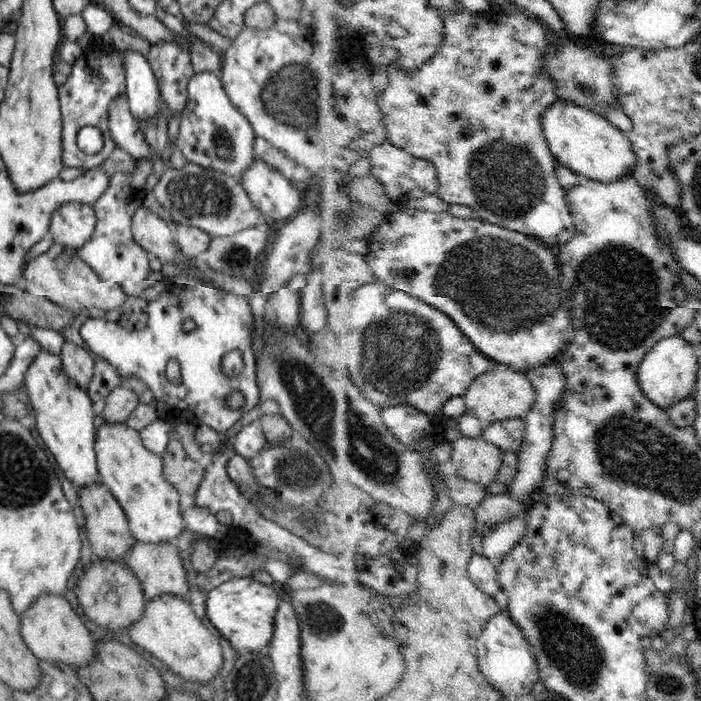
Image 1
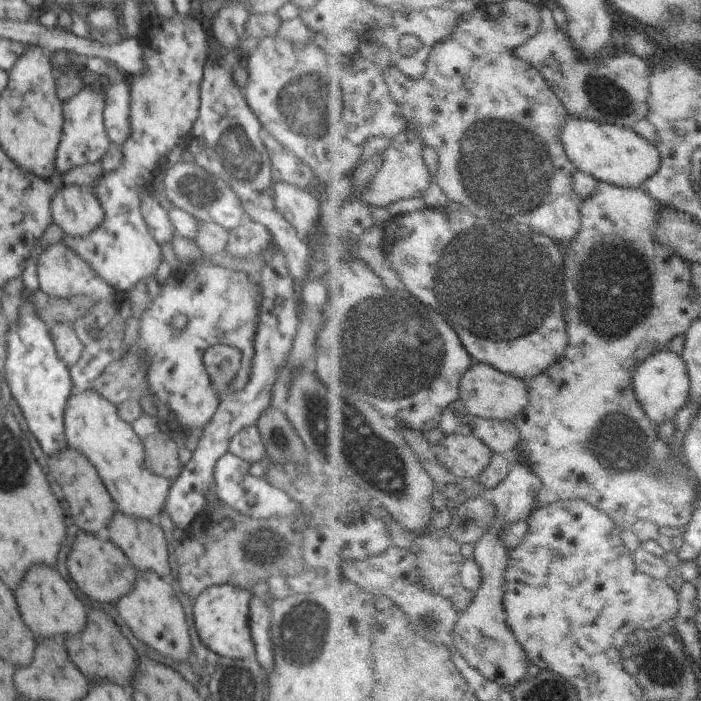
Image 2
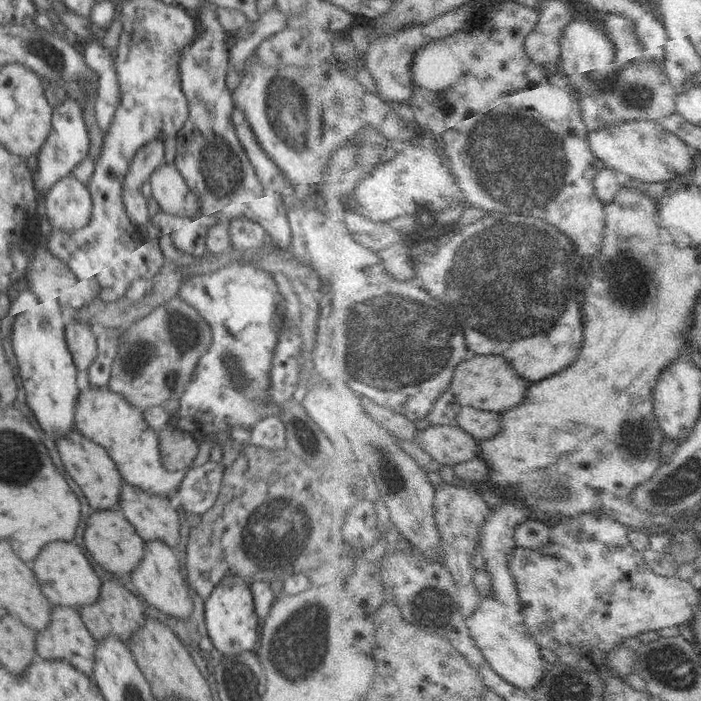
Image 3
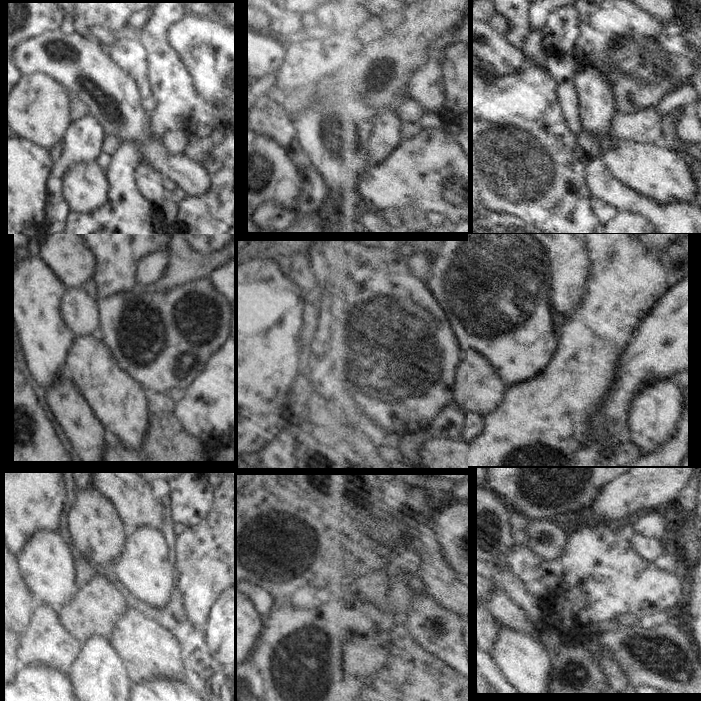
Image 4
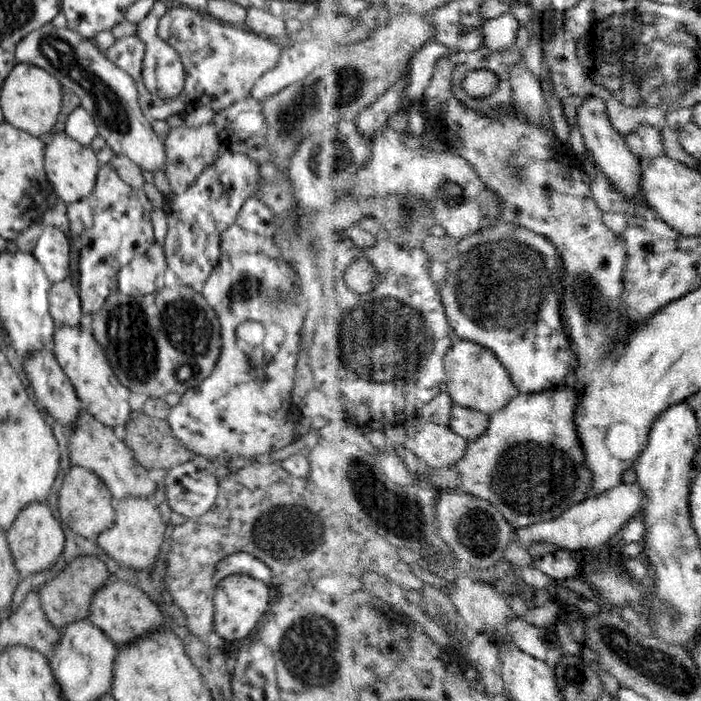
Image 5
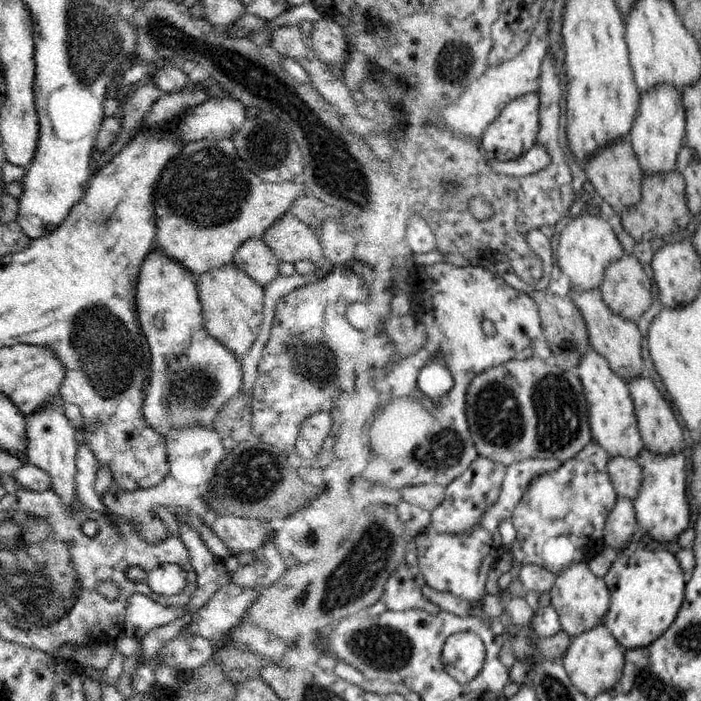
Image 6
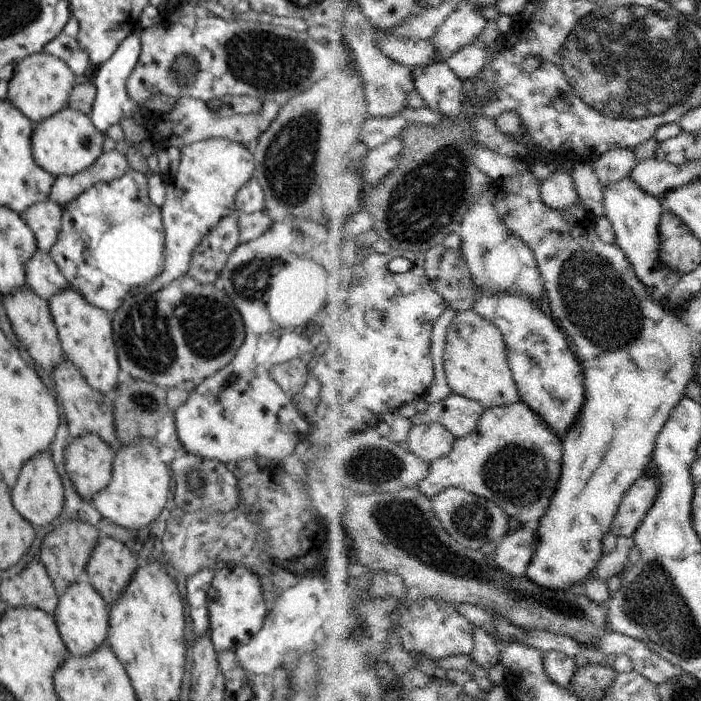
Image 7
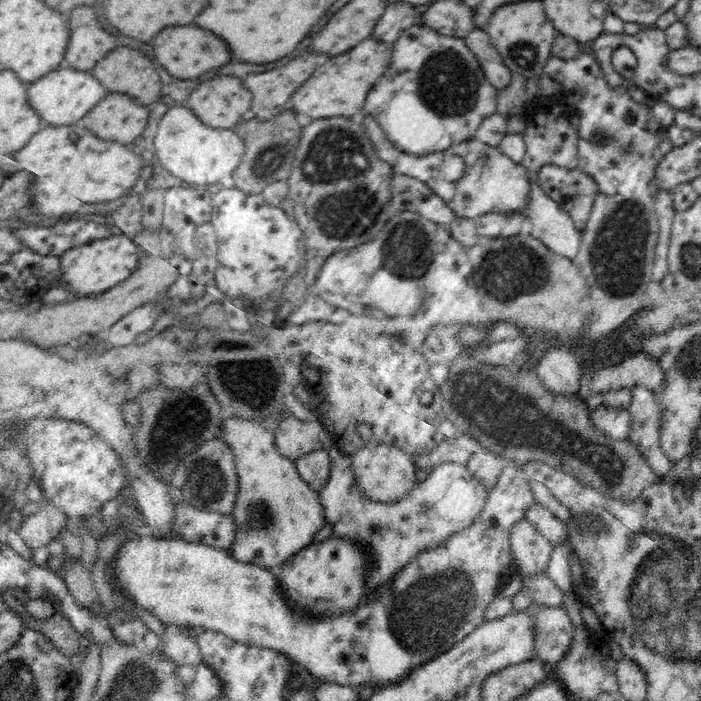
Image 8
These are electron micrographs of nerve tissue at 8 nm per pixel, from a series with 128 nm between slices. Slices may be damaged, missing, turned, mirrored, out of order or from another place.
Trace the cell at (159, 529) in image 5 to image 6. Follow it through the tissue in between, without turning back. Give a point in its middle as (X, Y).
(585, 247)

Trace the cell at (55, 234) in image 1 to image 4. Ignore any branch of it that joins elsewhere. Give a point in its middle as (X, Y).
(84, 186)

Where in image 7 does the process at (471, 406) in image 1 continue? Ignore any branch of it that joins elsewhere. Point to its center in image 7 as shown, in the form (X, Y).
(477, 361)

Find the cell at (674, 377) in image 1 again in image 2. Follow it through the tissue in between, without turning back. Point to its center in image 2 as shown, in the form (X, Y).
(664, 384)

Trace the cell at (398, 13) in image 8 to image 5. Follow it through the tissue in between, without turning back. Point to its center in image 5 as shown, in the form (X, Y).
(65, 306)

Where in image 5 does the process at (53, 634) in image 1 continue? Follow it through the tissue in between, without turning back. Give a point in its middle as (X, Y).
(36, 540)

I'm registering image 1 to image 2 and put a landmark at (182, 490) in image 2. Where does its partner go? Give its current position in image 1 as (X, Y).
(198, 495)

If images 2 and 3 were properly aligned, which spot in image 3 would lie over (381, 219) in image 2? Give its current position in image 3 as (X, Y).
(389, 227)

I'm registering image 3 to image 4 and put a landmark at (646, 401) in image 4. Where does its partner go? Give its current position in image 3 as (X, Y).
(677, 405)

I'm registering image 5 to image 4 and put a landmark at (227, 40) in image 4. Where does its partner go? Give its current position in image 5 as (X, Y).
(212, 37)

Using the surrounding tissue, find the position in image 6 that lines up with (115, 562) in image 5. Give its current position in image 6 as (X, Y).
(611, 204)

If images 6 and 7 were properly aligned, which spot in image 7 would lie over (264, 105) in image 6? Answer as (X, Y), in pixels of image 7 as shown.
(487, 562)

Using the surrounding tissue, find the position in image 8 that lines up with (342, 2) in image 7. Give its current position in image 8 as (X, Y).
(687, 303)

